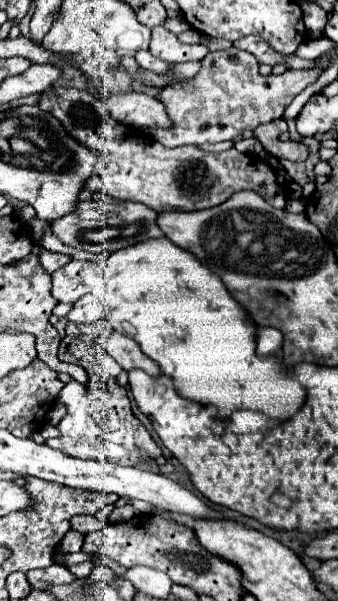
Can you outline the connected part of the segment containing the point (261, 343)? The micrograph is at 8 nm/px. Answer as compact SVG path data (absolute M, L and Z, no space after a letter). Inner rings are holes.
M258 328L258 348L256 352L260 356L274 354L282 348L282 336L276 328Z

